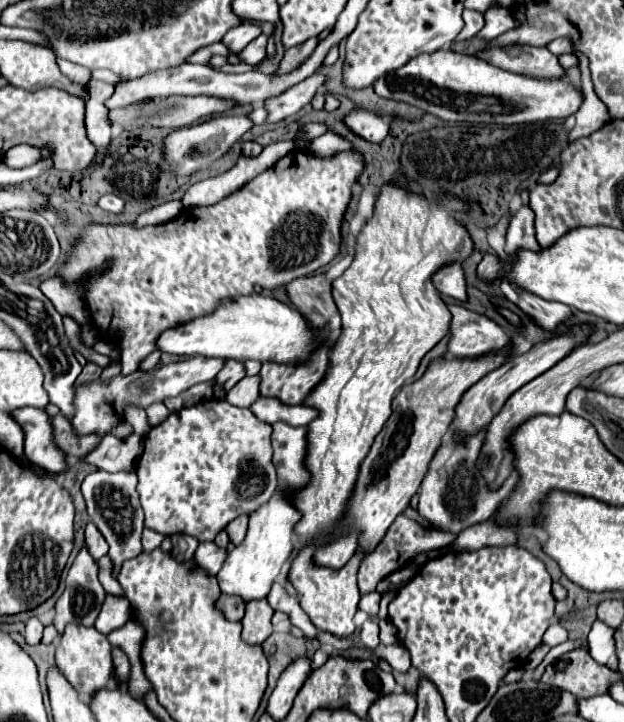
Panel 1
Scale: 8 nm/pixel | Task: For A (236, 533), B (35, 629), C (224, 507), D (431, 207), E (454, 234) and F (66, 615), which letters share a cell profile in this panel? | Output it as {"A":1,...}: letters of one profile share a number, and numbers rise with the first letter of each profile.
{"A":1,"B":2,"C":3,"D":4,"E":4,"F":5}

